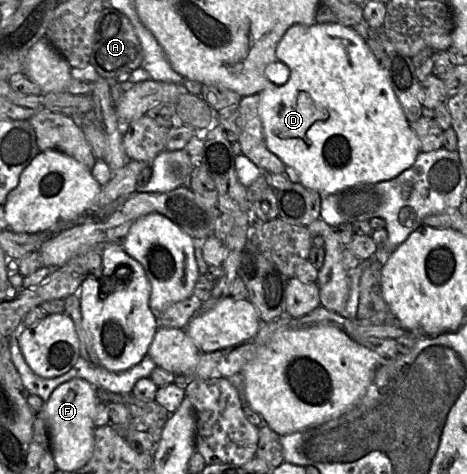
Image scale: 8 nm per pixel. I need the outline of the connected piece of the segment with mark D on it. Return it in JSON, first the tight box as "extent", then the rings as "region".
{"extent":[258,23,420,196],"region":[[[314,23],[310,26],[292,25],[283,35],[276,47],[276,58],[289,69],[289,78],[282,85],[270,84],[259,93],[258,113],[262,123],[266,147],[276,155],[287,167],[293,168],[299,175],[299,183],[305,188],[316,191],[322,196],[361,183],[377,183],[397,177],[410,168],[420,150],[420,142],[410,127],[399,101],[390,85],[388,75],[374,57],[366,41],[352,28],[338,23]]]}

